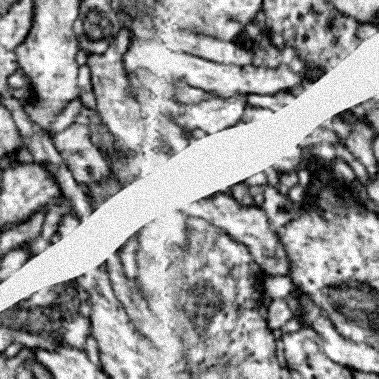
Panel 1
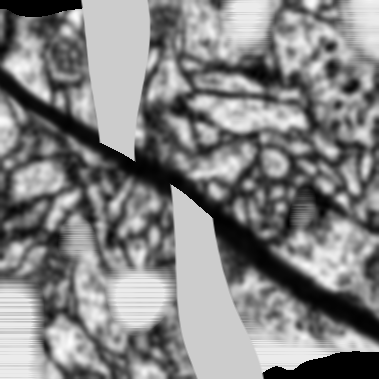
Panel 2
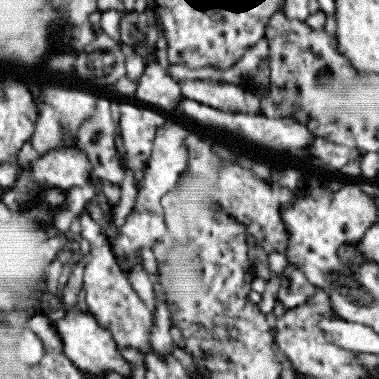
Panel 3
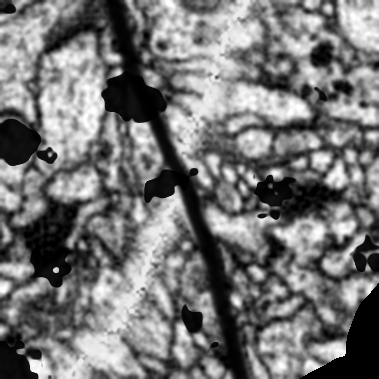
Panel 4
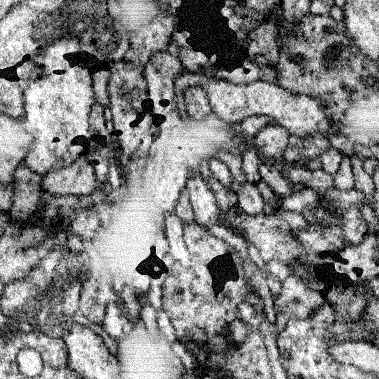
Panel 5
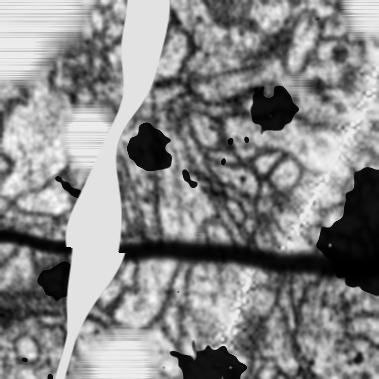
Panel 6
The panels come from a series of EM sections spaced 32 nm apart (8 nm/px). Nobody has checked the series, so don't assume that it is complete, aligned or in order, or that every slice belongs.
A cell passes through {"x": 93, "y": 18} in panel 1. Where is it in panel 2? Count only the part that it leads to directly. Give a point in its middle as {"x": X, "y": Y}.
{"x": 67, "y": 60}

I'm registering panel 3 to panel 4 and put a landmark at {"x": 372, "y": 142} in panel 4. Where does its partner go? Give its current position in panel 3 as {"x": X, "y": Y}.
{"x": 373, "y": 164}

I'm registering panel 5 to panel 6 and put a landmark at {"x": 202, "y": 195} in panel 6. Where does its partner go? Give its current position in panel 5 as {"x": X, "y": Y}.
{"x": 188, "y": 159}

